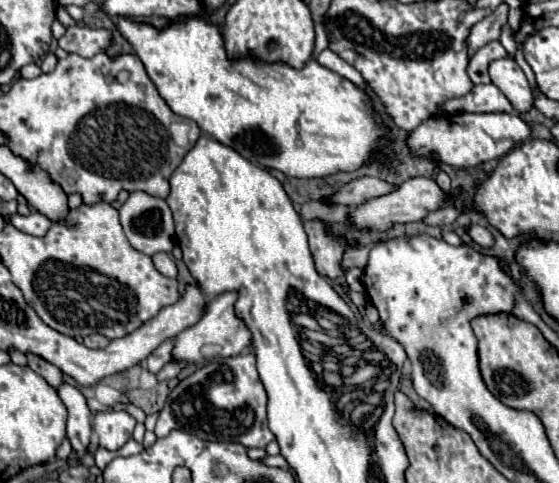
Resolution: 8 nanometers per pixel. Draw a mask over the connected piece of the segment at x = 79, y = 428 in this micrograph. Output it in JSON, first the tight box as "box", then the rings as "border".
{"box":[58,384,92,454],"border":[[[62,384],[58,388],[58,396],[62,398],[64,406],[68,408],[68,424],[66,424],[68,440],[74,452],[82,454],[86,452],[90,444],[90,436],[92,436],[92,412],[82,392],[70,384]]]}

